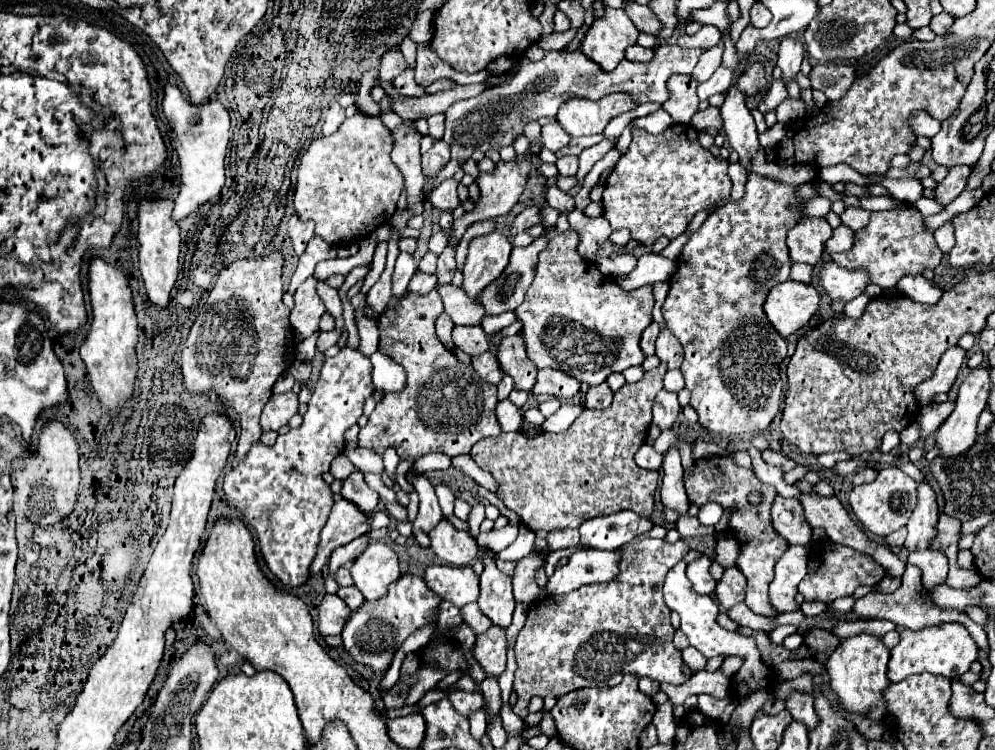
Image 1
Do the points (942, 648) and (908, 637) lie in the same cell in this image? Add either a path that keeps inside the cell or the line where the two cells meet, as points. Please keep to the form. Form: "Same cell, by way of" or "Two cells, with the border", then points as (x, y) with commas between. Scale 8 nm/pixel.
Same cell, by way of (931, 639)

